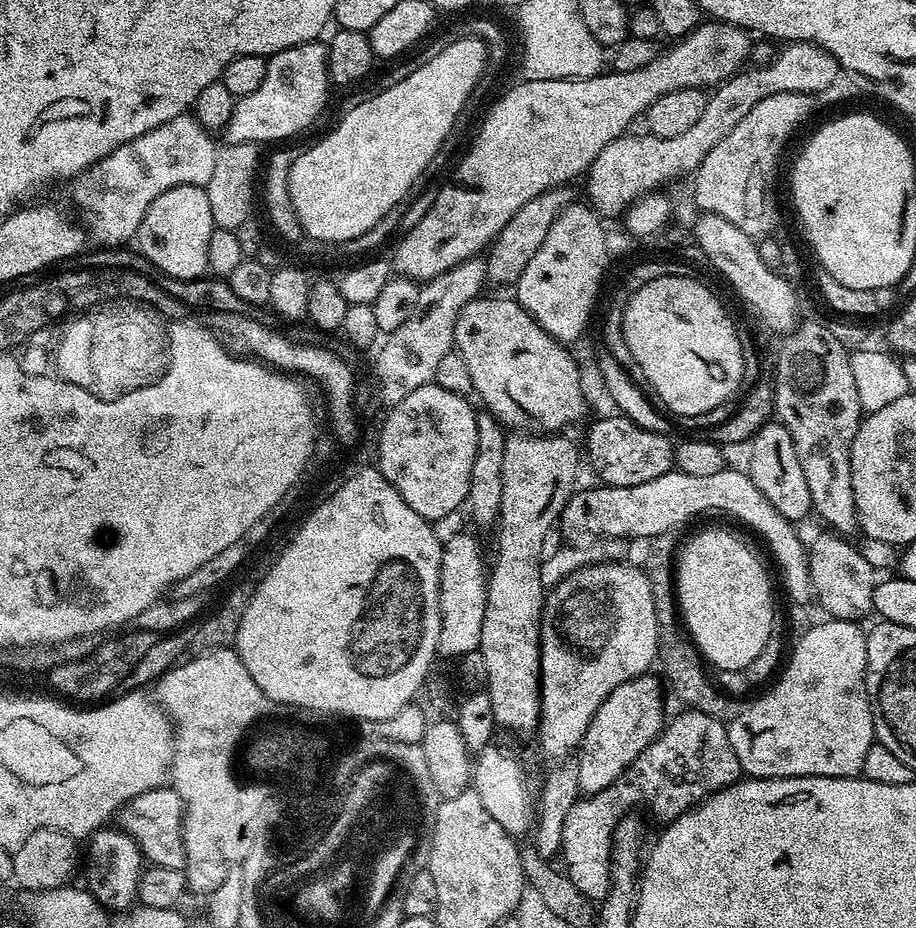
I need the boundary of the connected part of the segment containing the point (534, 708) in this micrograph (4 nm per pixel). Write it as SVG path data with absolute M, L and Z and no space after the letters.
M512 434L508 436L508 441L506 442L506 454L504 455L504 459L502 461L502 502L500 503L500 518L498 521L498 529L500 528L500 533L496 536L496 561L491 561L490 571L486 576L486 583L488 585L488 593L486 594L486 610L482 614L482 638L480 639L480 647L479 651L482 654L482 658L486 662L486 691L488 693L488 697L490 698L490 706L494 706L494 718L496 719L497 725L501 729L505 728L508 732L517 732L520 736L528 736L537 731L540 726L540 620L542 619L542 610L544 609L544 597L546 595L546 585L544 583L544 569L542 567L542 561L545 559L546 551L544 552L544 543L548 540L548 531L551 528L555 529L557 527L558 521L560 519L560 515L562 514L562 510L568 505L568 500L573 496L573 494L577 491L578 485L576 485L576 463L582 460L582 452L578 447L577 441L576 444L574 441L568 437L568 434Z

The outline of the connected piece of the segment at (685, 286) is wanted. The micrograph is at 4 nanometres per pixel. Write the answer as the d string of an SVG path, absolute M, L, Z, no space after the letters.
M689 274L654 278L654 282L646 282L646 286L631 293L627 297L628 305L623 305L622 308L622 330L626 346L630 346L634 362L642 366L646 378L650 378L650 386L658 390L664 408L673 417L704 416L707 412L722 407L736 391L741 391L744 384L741 333L736 333L736 324L732 321L731 314L724 309L723 302L702 281L695 280L694 276Z

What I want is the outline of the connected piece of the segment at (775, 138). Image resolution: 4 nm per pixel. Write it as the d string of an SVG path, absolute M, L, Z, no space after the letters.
M783 92L782 94L770 94L722 138L722 142L716 144L706 158L695 171L694 200L699 211L718 214L718 218L726 218L726 222L734 222L738 230L742 230L747 236L764 238L776 224L776 196L772 193L772 187L776 184L776 163L780 160L780 151L784 143L792 136L792 131L807 118L812 112L813 97L807 92Z

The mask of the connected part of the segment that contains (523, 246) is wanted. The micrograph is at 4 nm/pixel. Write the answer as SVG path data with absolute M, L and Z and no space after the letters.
M568 186L551 188L538 194L538 198L530 198L530 202L526 202L526 206L522 206L522 210L518 210L518 214L510 218L510 222L506 222L506 226L496 235L486 252L486 276L491 283L493 280L496 284L512 286L518 278L522 278L522 270L526 270L530 258L538 254L542 242L546 242L546 234L550 234L554 218L562 214L567 204L573 203L574 196L570 189Z

